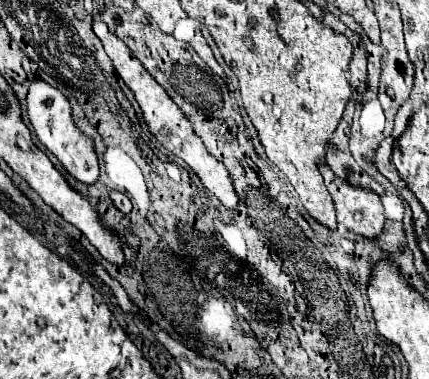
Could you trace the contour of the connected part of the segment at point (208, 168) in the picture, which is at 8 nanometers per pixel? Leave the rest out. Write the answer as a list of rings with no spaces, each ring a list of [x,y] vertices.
[[[94,20],[94,26],[92,26],[92,28],[94,28],[94,34],[100,38],[100,42],[102,42],[106,54],[110,56],[110,60],[112,60],[112,64],[114,64],[118,76],[120,76],[120,78],[126,82],[126,86],[134,92],[134,98],[136,98],[136,102],[138,102],[140,108],[142,108],[144,120],[146,120],[150,132],[158,138],[158,142],[160,142],[166,150],[170,150],[172,154],[176,154],[180,160],[184,160],[184,162],[198,174],[198,178],[202,180],[202,184],[222,202],[224,208],[236,208],[238,196],[236,196],[236,192],[234,192],[234,188],[232,188],[232,184],[230,184],[230,176],[228,176],[226,168],[224,168],[216,158],[212,158],[212,156],[208,154],[208,150],[206,150],[206,146],[202,144],[202,140],[194,134],[192,124],[186,120],[186,116],[182,114],[182,110],[172,102],[172,98],[166,94],[166,90],[164,90],[162,86],[158,86],[158,82],[144,70],[144,66],[140,64],[140,60],[134,58],[134,54],[130,52],[130,48],[128,48],[116,34],[112,34],[112,32],[108,30],[108,26],[106,26],[102,20]]]

